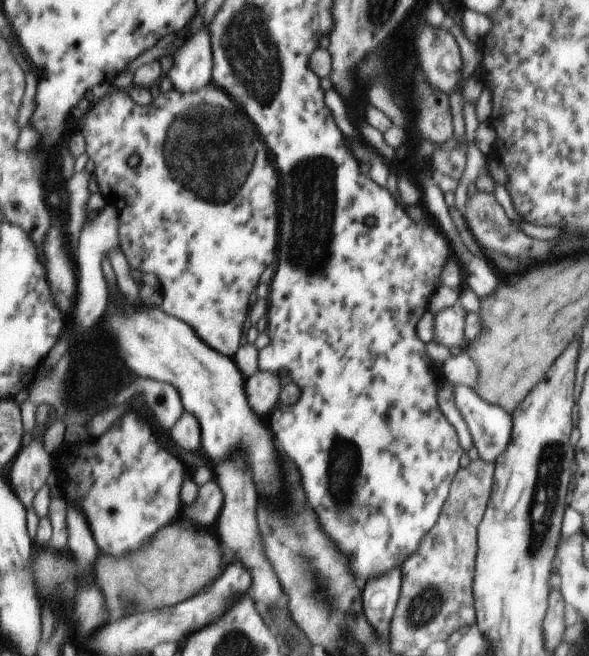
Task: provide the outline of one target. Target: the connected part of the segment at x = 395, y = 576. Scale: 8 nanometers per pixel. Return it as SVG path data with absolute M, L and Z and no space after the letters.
M395 566L387 573L370 578L364 588L364 612L372 618L372 626L380 630L380 636L388 636L401 591L401 567Z

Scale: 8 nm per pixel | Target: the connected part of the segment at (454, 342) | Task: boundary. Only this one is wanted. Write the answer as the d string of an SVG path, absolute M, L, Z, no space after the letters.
M456 303L448 310L442 310L436 314L436 326L434 326L434 342L450 348L458 346L462 350L466 344L464 338L464 308Z

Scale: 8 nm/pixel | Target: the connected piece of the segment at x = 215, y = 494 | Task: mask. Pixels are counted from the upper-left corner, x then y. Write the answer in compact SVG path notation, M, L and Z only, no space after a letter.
M212 480L210 484L200 488L200 496L196 504L186 510L186 516L196 528L212 528L222 514L224 502L224 490L218 486L216 480Z

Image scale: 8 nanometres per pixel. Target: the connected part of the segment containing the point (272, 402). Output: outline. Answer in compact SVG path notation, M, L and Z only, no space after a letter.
M258 372L248 380L248 398L262 402L262 414L270 414L282 394L282 378L278 372Z

